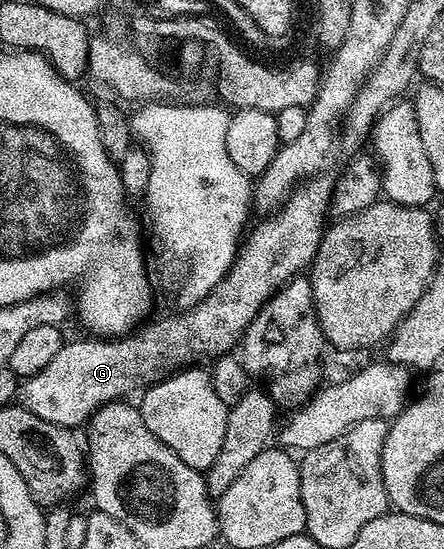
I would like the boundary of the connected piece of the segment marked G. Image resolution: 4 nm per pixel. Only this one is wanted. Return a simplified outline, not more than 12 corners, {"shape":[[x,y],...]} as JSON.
{"shape":[[306,178],[199,304],[66,341],[16,401],[84,427],[106,402],[230,353],[312,267],[335,183]]}

